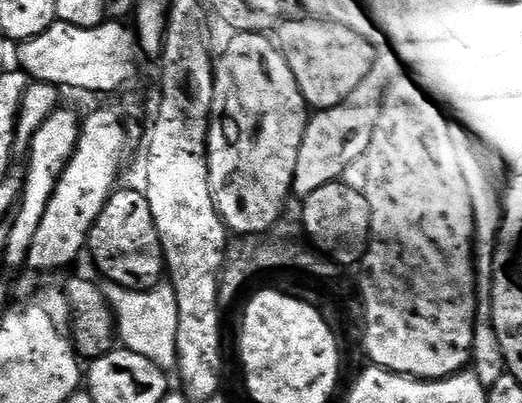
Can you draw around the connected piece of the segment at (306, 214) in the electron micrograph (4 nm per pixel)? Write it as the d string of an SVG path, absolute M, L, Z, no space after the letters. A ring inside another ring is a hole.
M343 182L327 184L322 190L314 190L303 201L304 209L300 212L300 220L304 223L303 235L307 243L319 255L327 258L337 266L355 265L368 247L368 203L363 191L351 188Z

